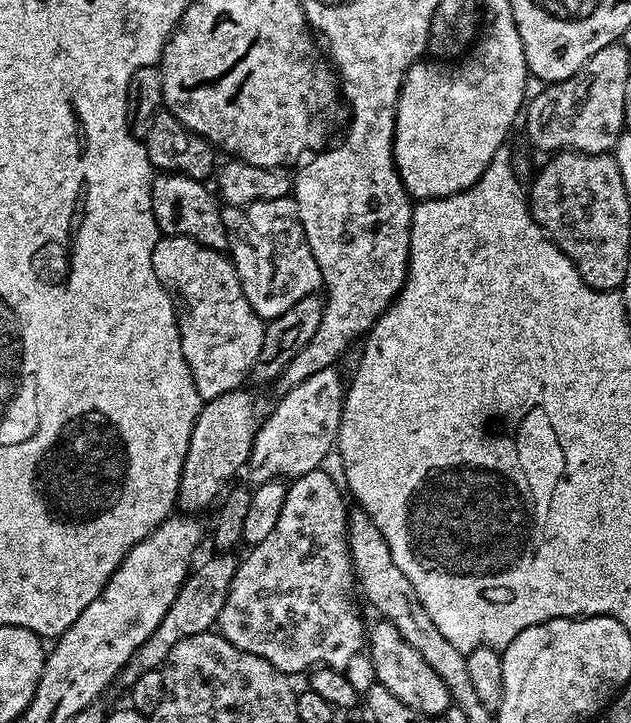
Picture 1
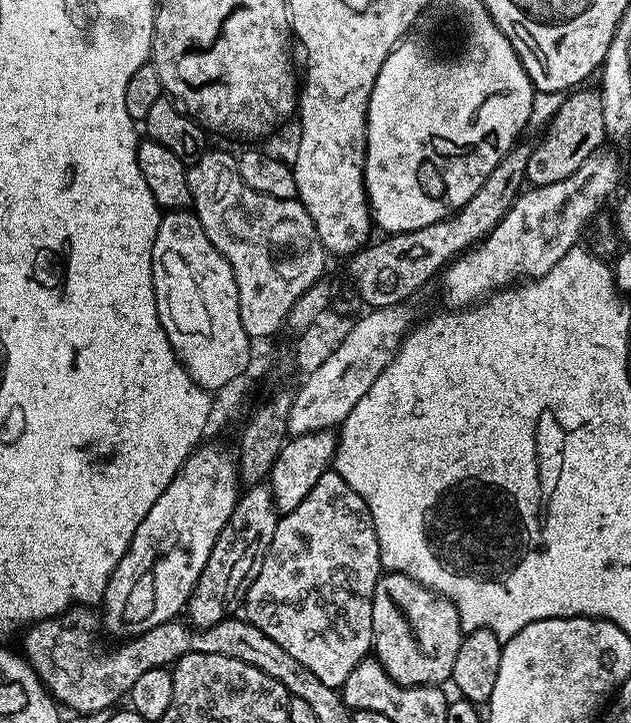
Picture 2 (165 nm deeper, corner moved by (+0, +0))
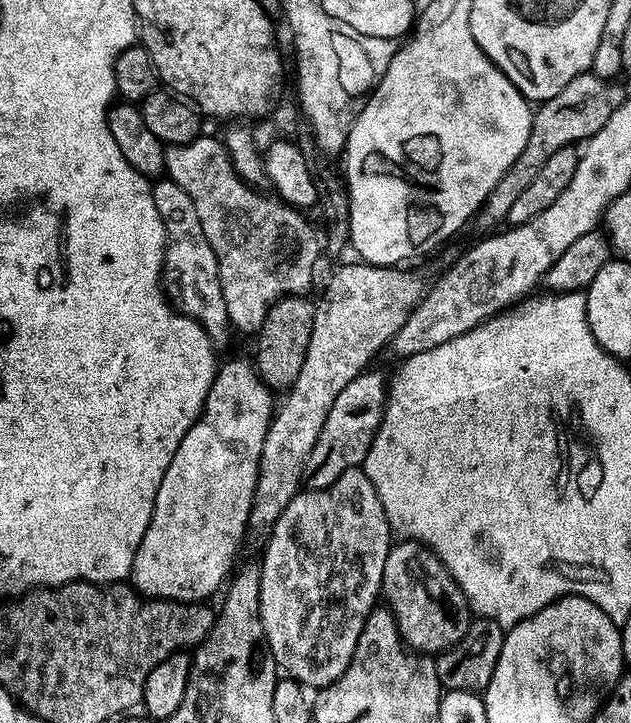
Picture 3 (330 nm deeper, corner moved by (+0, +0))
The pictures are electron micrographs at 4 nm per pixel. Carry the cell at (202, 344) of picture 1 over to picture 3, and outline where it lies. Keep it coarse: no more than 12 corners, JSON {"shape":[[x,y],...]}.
{"shape":[[152,184],[169,304],[217,349],[230,325],[218,258],[190,194]]}

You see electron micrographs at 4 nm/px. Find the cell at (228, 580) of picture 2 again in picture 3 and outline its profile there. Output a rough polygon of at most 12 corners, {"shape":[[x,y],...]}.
{"shape":[[344,264],[275,409],[249,529],[302,490],[334,398],[392,343],[426,283]]}

